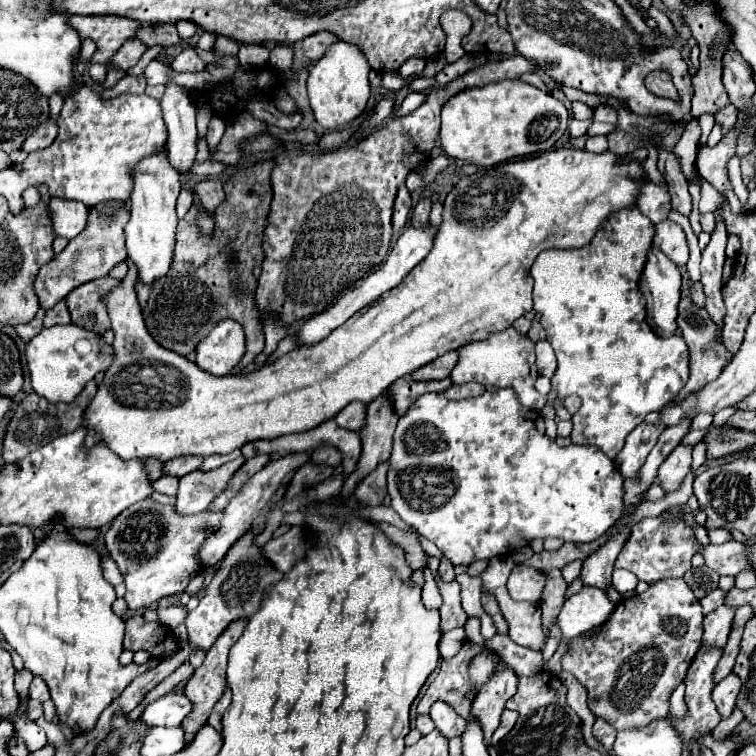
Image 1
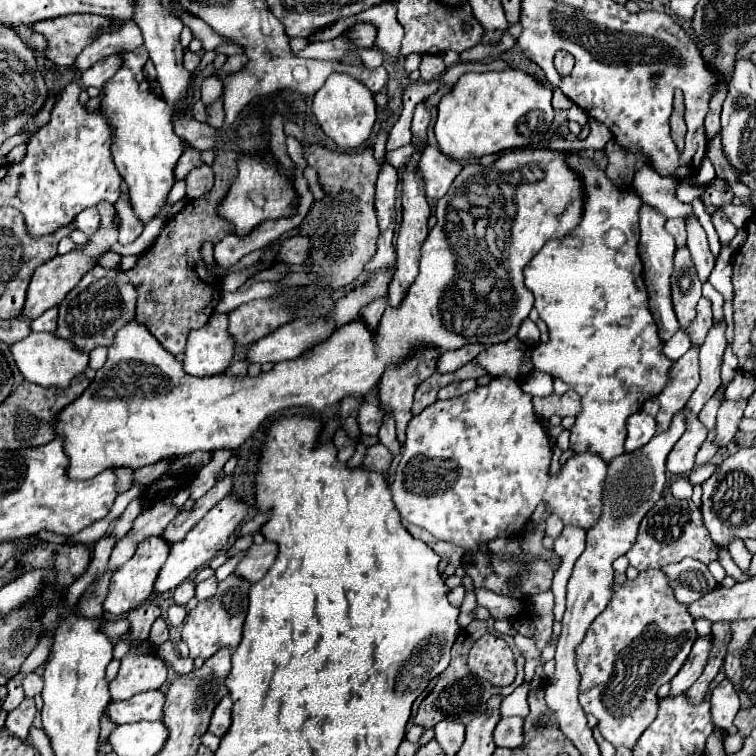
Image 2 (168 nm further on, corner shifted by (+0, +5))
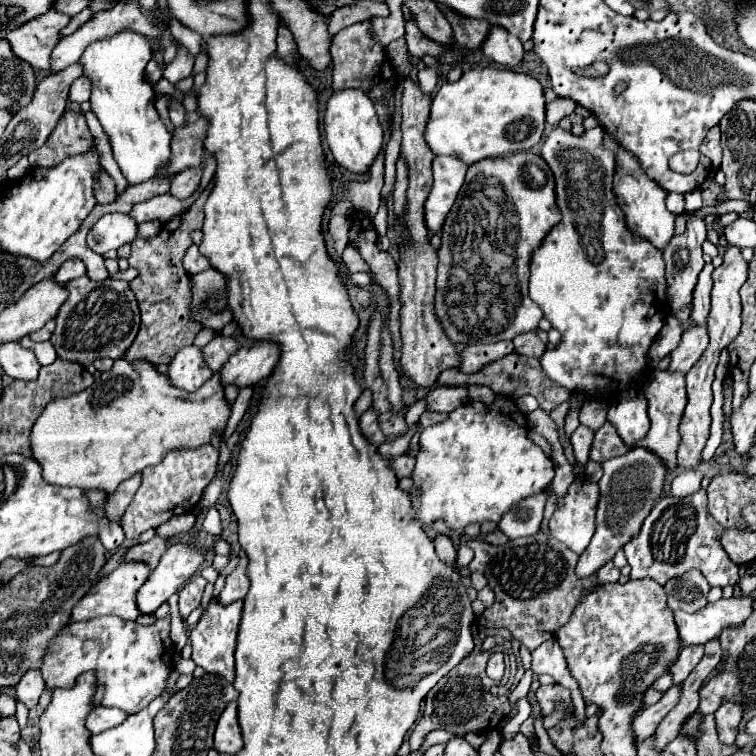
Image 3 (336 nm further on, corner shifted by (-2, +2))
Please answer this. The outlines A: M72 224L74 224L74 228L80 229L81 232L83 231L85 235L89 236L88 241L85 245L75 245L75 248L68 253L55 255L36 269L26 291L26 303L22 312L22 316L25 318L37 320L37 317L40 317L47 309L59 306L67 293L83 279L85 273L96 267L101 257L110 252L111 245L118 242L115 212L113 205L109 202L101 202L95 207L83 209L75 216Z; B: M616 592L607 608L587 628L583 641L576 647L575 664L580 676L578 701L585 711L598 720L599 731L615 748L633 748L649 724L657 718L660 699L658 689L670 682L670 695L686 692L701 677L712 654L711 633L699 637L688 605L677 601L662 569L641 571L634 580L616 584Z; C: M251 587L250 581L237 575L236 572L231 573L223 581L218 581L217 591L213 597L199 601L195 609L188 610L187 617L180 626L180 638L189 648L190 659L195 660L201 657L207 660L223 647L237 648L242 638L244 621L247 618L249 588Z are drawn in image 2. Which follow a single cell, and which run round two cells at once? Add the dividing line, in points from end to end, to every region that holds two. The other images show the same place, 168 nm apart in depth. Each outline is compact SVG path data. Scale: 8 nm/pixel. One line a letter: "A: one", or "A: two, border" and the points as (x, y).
A: two, border (97, 206), (99, 222), (97, 228), (88, 235)
B: two, border (698, 636), (692, 642), (686, 659), (670, 681)
C: one

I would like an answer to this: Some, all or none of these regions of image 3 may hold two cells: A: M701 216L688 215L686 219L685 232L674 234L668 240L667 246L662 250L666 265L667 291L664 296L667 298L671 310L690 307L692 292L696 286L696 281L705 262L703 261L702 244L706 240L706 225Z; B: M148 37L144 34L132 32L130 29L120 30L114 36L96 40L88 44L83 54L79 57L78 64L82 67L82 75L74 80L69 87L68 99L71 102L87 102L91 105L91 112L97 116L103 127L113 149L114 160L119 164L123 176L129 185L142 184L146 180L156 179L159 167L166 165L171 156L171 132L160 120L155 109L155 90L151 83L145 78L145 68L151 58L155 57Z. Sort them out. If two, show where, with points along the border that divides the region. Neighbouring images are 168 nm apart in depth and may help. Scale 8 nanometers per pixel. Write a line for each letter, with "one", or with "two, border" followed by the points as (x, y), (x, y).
A: one
B: two, border (82, 75), (90, 84), (89, 100)

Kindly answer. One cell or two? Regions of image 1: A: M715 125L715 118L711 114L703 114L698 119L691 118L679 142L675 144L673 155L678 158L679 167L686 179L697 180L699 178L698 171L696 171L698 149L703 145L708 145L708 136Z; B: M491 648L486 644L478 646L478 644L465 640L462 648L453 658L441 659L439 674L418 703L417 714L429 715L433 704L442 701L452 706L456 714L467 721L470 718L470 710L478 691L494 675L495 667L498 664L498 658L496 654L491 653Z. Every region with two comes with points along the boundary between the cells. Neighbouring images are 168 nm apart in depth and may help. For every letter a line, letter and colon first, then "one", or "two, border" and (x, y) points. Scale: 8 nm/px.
A: two, border (698, 119), (701, 130), (698, 138), (699, 146)
B: two, border (490, 653), (479, 653), (468, 666), (469, 681), (478, 690)

